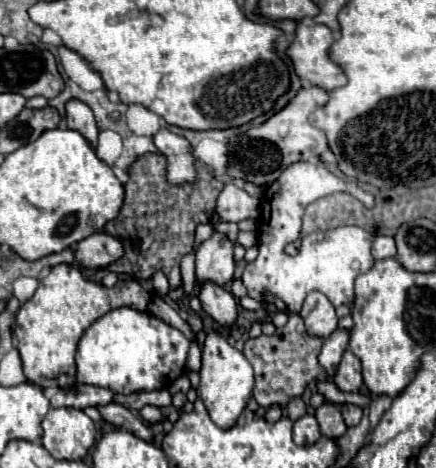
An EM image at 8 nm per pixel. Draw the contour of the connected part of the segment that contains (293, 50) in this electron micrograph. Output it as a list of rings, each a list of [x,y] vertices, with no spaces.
[[[298,23],[296,37],[288,45],[286,55],[290,57],[296,75],[306,85],[332,91],[346,85],[344,71],[328,59],[328,49],[334,37],[326,25]]]

